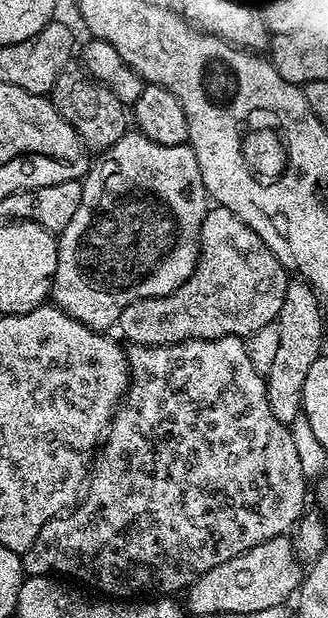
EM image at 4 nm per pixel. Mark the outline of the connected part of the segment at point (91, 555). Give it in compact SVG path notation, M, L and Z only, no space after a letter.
M225 335L219 339L185 339L182 343L169 343L168 345L160 345L159 347L140 347L134 345L126 351L126 359L130 362L131 384L118 410L114 412L114 418L110 421L110 426L104 436L104 442L101 444L100 450L93 456L92 470L88 475L88 486L85 488L84 498L73 509L59 515L57 519L53 519L44 524L36 537L36 541L32 541L30 548L21 552L22 570L27 576L32 575L31 577L66 577L62 575L71 575L74 579L94 579L94 587L98 590L95 592L101 593L106 597L113 597L118 601L134 601L139 597L174 597L177 596L177 591L182 593L190 588L200 576L204 573L208 573L208 569L216 569L216 565L224 565L224 561L232 561L232 557L243 555L248 549L252 549L256 545L260 545L272 537L287 534L307 510L306 482L308 482L308 476L301 469L300 457L297 456L295 442L292 439L289 426L278 420L276 413L272 413L272 405L268 405L265 374L256 370L252 365L252 361L246 352L245 342L243 342L239 336Z

